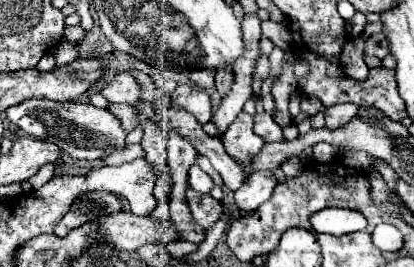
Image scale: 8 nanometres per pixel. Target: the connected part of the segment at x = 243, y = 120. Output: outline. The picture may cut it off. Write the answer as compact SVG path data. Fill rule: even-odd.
M241 112L235 122L223 134L223 146L227 154L241 166L249 166L251 158L263 148L263 140L253 132L253 116Z

